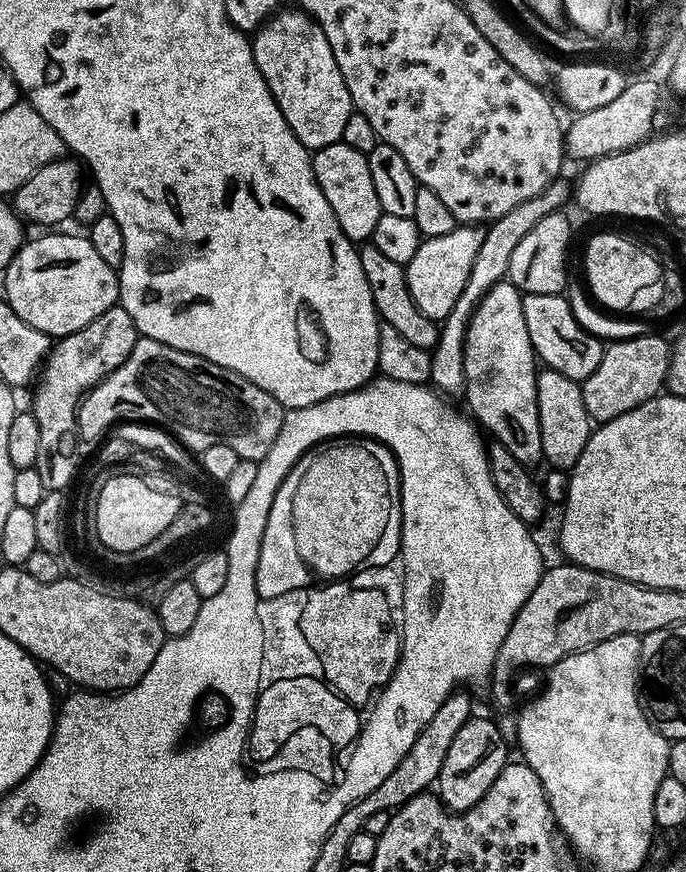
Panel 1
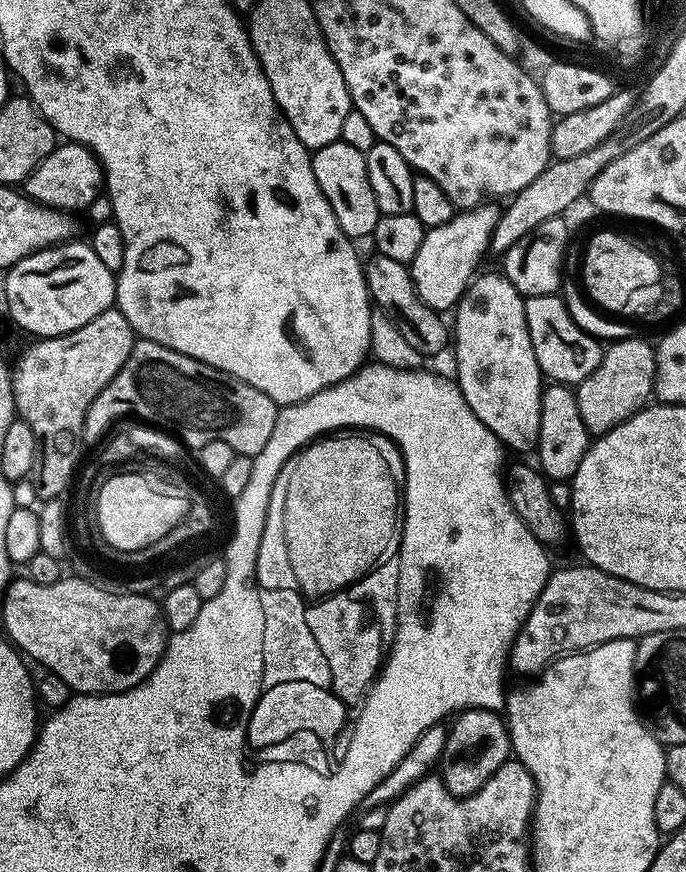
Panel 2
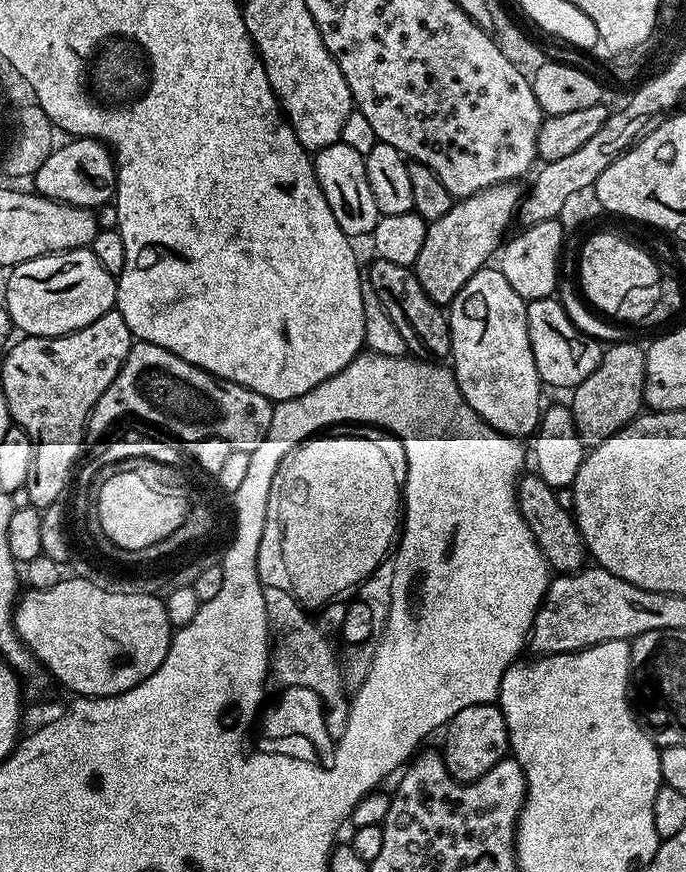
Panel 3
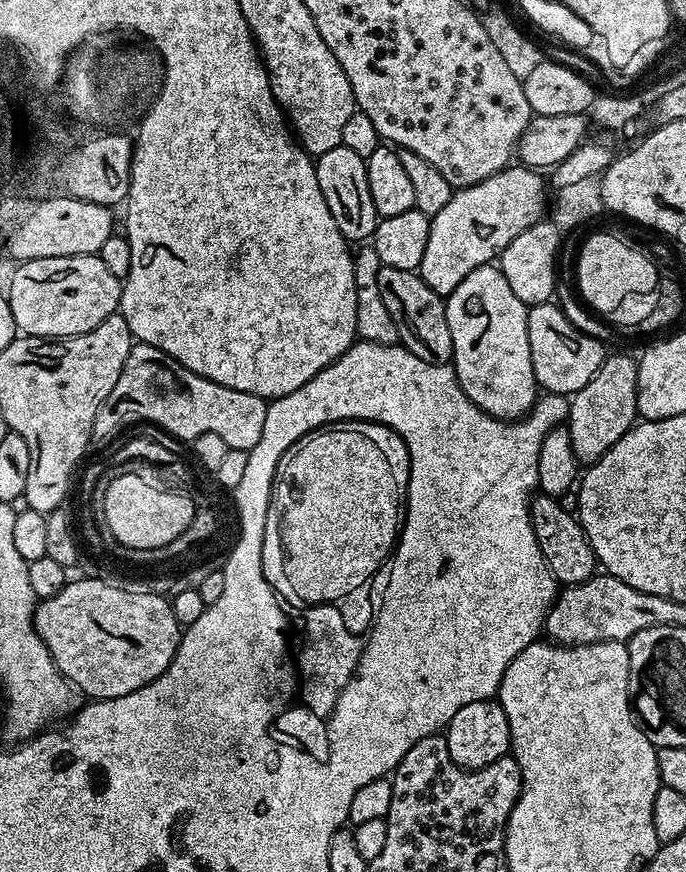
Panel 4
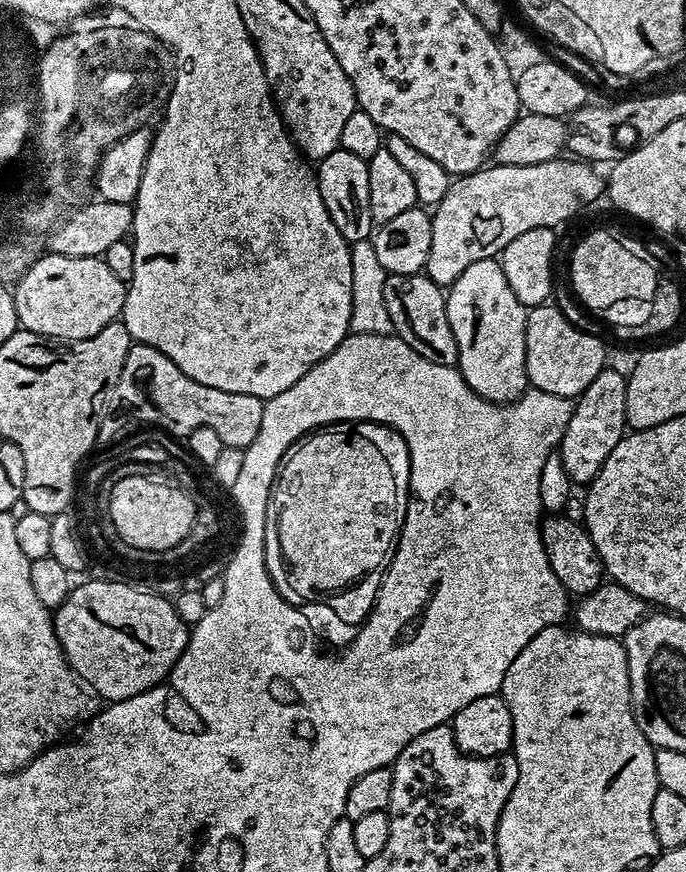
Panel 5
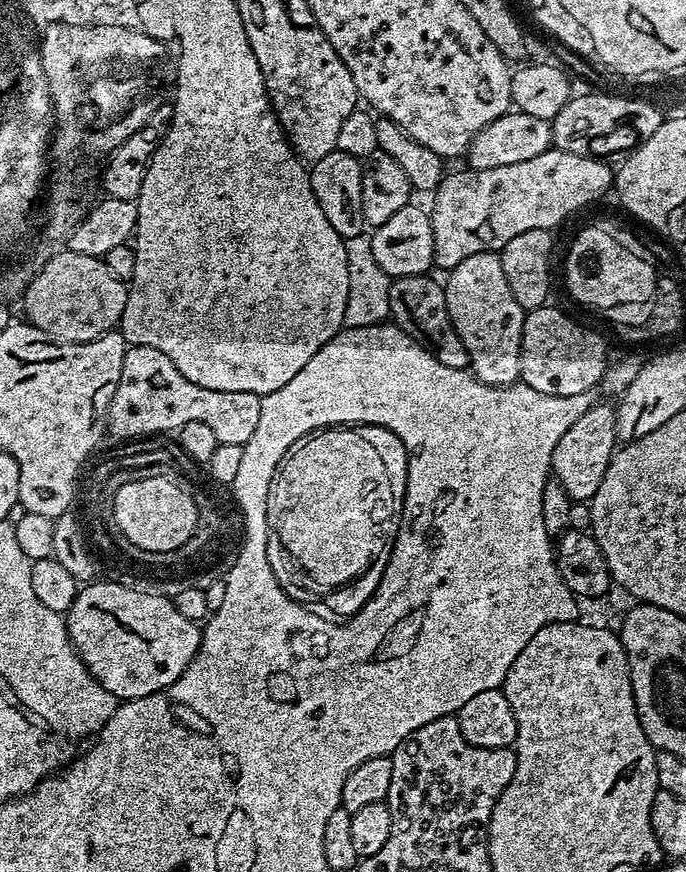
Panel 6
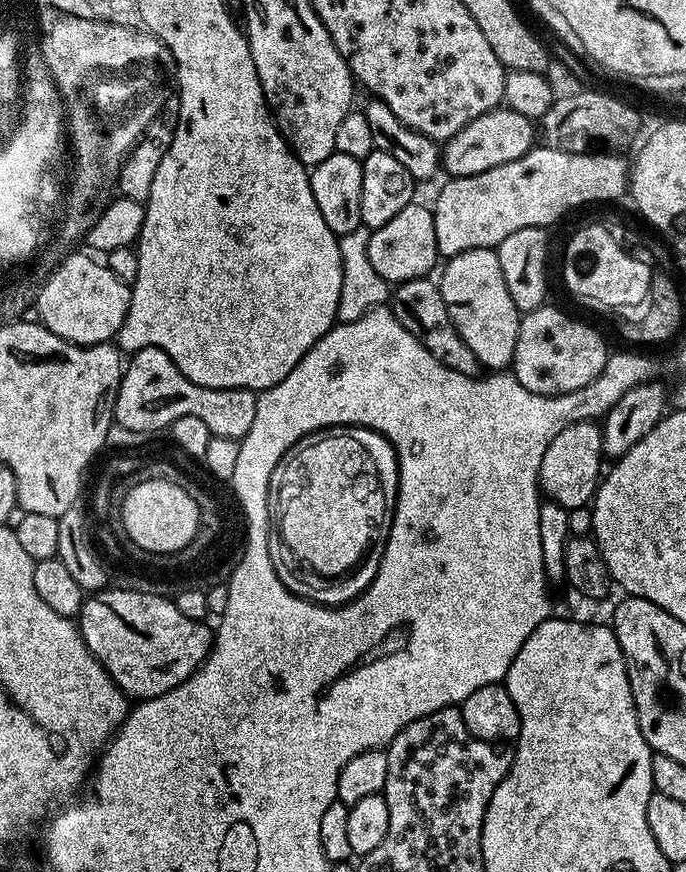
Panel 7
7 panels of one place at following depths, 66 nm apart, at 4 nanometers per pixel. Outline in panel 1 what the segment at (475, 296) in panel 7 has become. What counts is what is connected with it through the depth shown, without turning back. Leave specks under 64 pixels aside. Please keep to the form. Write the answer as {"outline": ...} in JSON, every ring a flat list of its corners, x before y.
{"outline":[[505,278,490,286,482,302,478,302,466,330,463,399,468,400,467,411,475,417,481,429,489,428,496,435,493,437,506,446,506,450,510,450,518,462,535,466,544,460,536,401,538,361,530,342,530,330,526,330,523,301,520,289]]}

